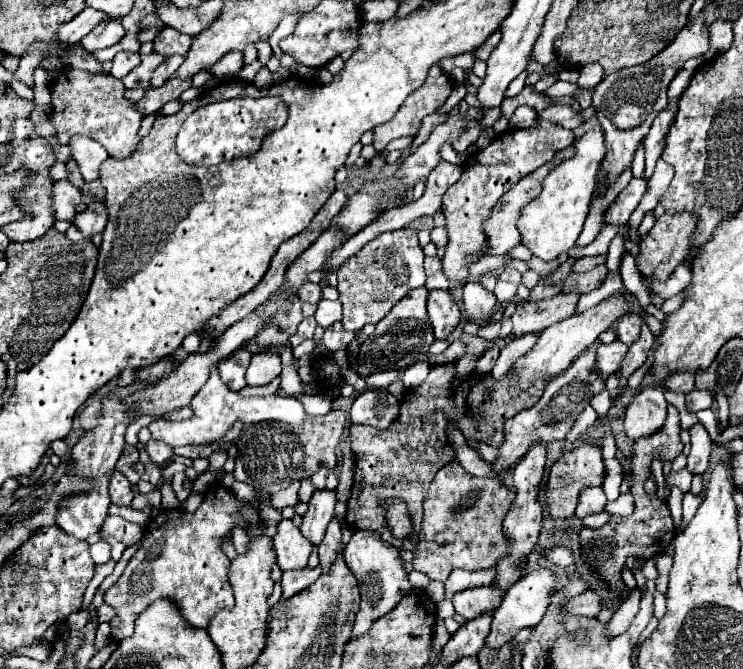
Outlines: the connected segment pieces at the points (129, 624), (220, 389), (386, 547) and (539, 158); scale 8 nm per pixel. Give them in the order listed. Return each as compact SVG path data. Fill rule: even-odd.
M213 486L197 512L165 510L147 524L141 548L129 560L121 578L105 592L105 602L117 612L109 622L115 642L131 636L137 616L159 598L169 598L181 610L181 616L193 628L201 630L207 630L215 612L231 606L231 584L227 578L229 558L223 554L219 540L235 526L247 528L247 522L237 512L243 504L245 502L235 498L231 490Z
M213 370L211 378L203 384L203 388L195 394L195 398L191 400L191 408L193 408L193 416L185 422L169 422L169 420L155 420L151 422L149 430L151 436L155 440L167 442L171 448L177 446L187 446L187 444L203 444L203 442L219 442L237 420L241 420L243 424L257 424L263 420L277 420L277 422L285 422L291 426L303 426L307 414L303 410L303 404L293 398L293 396L251 396L251 398L241 398L235 392L231 392L227 388L227 384L219 378L219 372Z
M355 530L349 544L343 550L343 558L361 588L361 606L351 632L351 638L359 638L367 634L373 620L393 610L401 602L401 598L407 592L411 592L411 584L407 580L407 572L401 566L401 556L397 548L381 540L381 536L373 530Z
M535 124L531 128L515 130L509 128L505 134L495 136L495 140L485 148L469 156L463 166L463 174L459 182L455 182L443 196L443 216L447 220L447 246L443 256L443 274L451 282L453 288L461 288L469 280L471 258L483 258L487 236L483 232L483 220L489 218L491 210L499 202L499 198L515 186L523 176L535 172L545 162L553 160L557 152L569 148L575 140L573 130L555 126L555 124Z

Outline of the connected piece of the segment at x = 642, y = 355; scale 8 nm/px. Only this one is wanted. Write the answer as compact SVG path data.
M641 312L643 325L641 327L639 340L633 342L633 344L629 346L629 352L627 352L625 360L621 362L621 370L619 370L619 374L621 374L623 378L629 378L639 366L643 366L643 362L645 362L645 358L647 358L647 352L649 352L649 348L651 348L653 342L655 342L655 338L653 338L653 334L651 334L651 330L649 330L645 318L647 318L647 314Z

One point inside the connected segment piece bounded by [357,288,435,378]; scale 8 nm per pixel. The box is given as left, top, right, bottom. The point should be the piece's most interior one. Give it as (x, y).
(403, 338)

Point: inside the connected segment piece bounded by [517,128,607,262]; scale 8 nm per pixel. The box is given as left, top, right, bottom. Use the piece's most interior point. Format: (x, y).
(550, 225)

